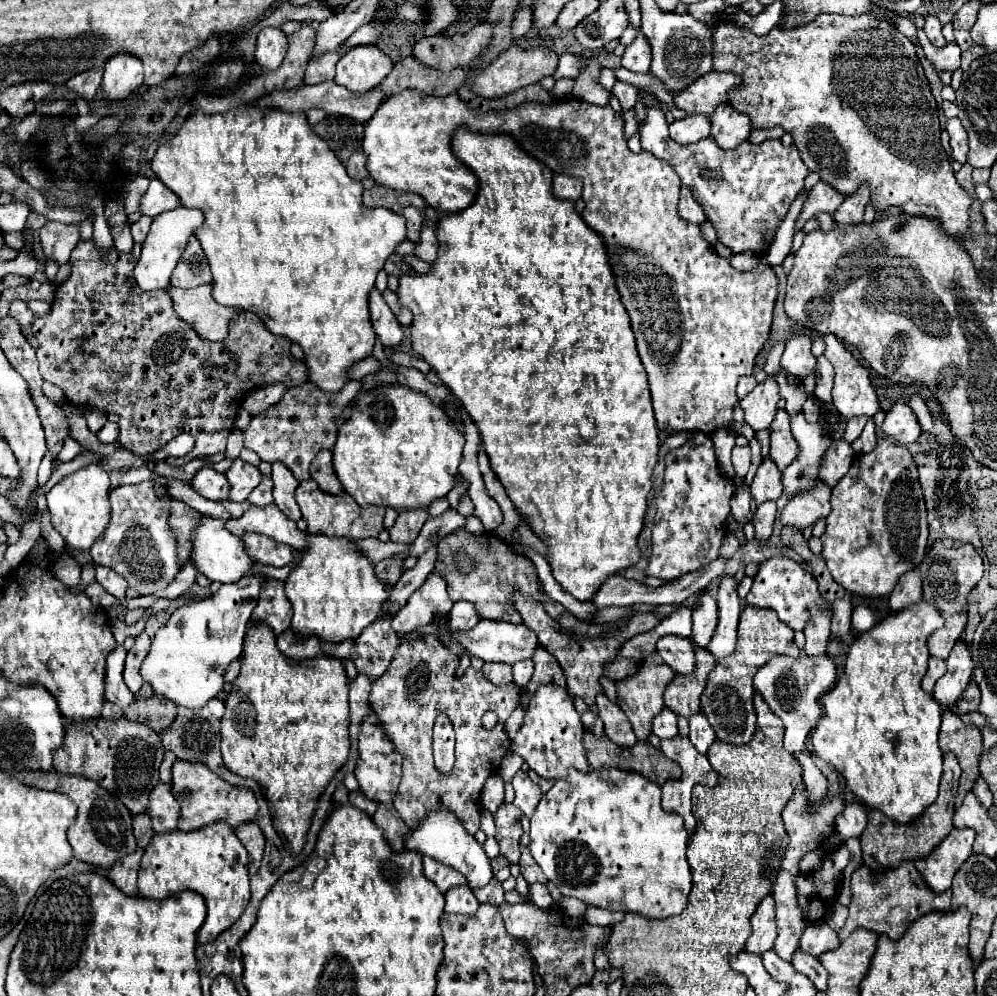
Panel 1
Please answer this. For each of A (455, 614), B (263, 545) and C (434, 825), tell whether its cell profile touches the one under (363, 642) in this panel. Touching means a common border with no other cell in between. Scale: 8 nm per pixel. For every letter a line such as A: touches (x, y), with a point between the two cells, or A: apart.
A: apart
B: apart
C: apart

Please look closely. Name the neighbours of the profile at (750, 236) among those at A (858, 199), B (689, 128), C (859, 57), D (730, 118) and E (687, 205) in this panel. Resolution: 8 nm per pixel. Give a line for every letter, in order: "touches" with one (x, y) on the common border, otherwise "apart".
A: apart
B: touches (683, 144)
C: touches (801, 158)
D: touches (724, 148)
E: touches (695, 200)

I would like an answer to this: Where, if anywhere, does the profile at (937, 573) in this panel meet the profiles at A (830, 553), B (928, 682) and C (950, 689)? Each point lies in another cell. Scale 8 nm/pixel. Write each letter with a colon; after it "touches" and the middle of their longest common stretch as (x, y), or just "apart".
A: touches (923, 556)
B: touches (938, 657)
C: touches (952, 648)

